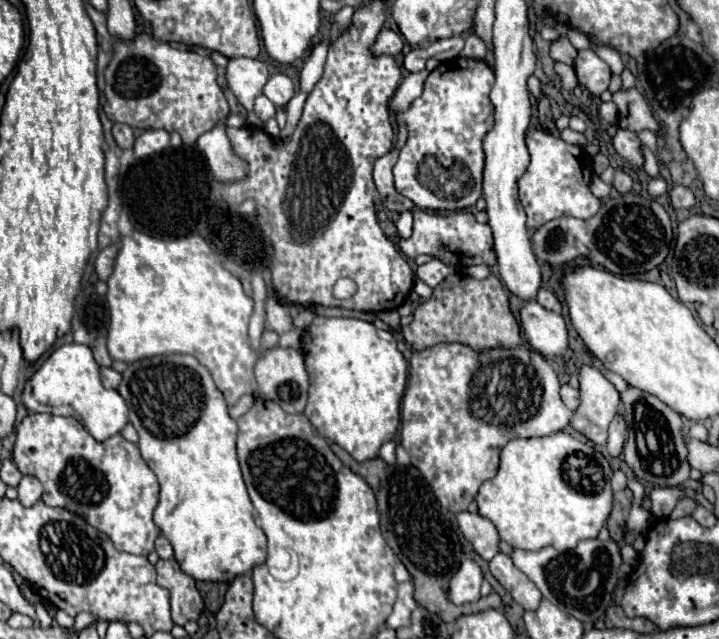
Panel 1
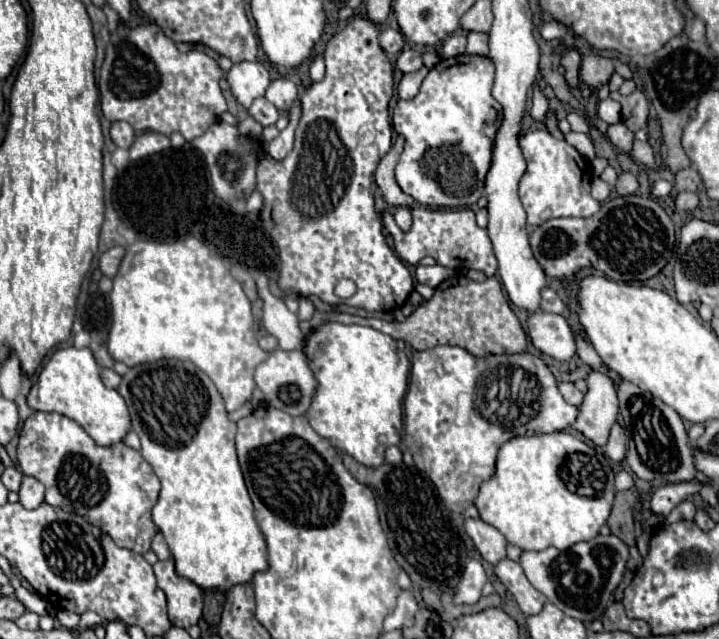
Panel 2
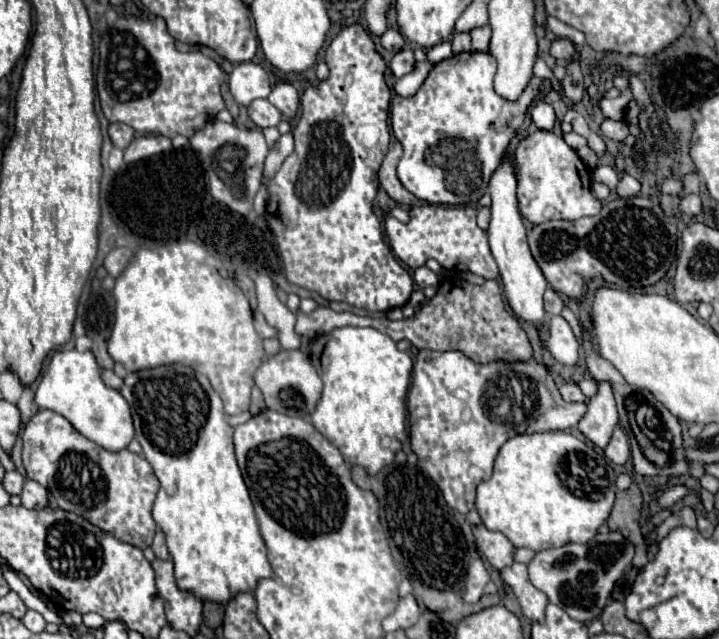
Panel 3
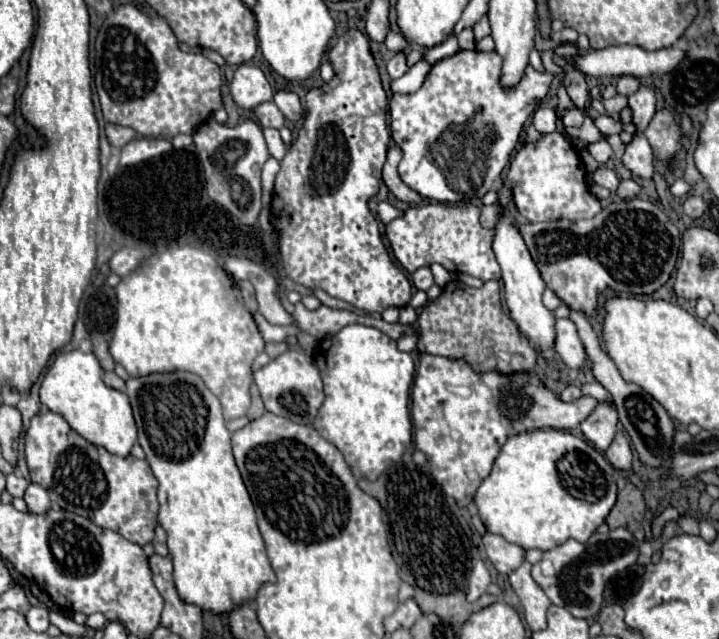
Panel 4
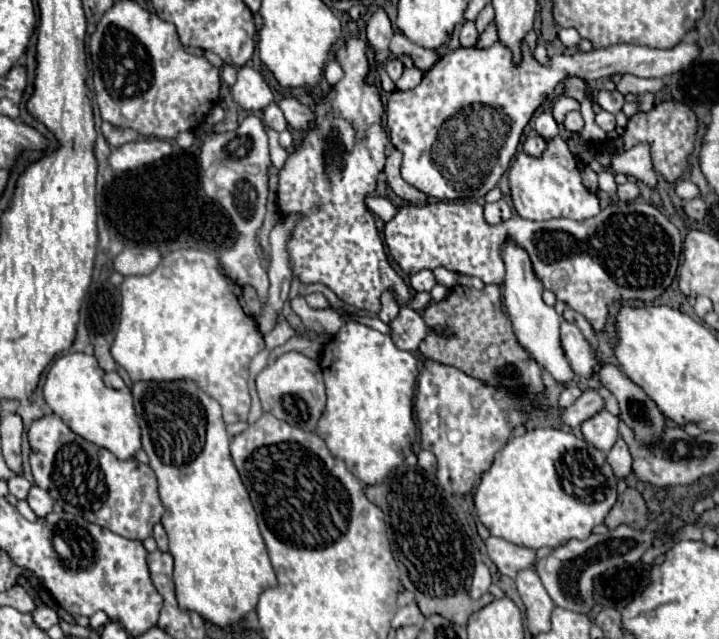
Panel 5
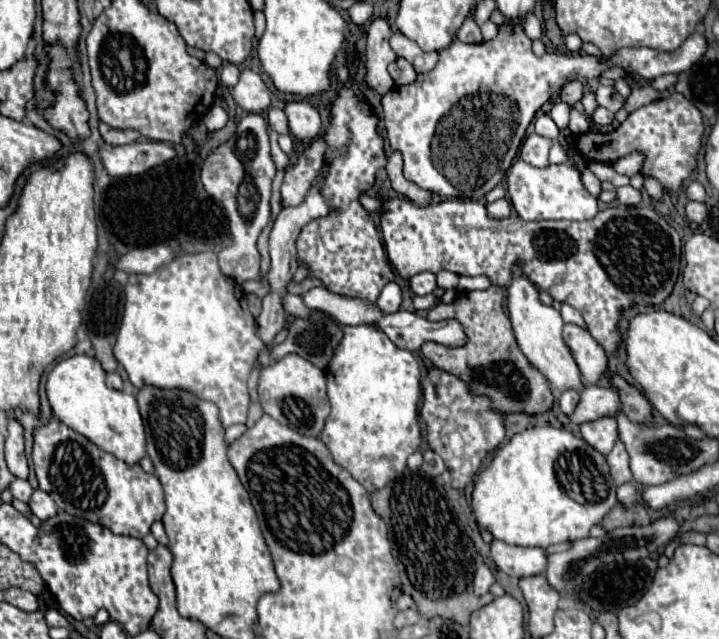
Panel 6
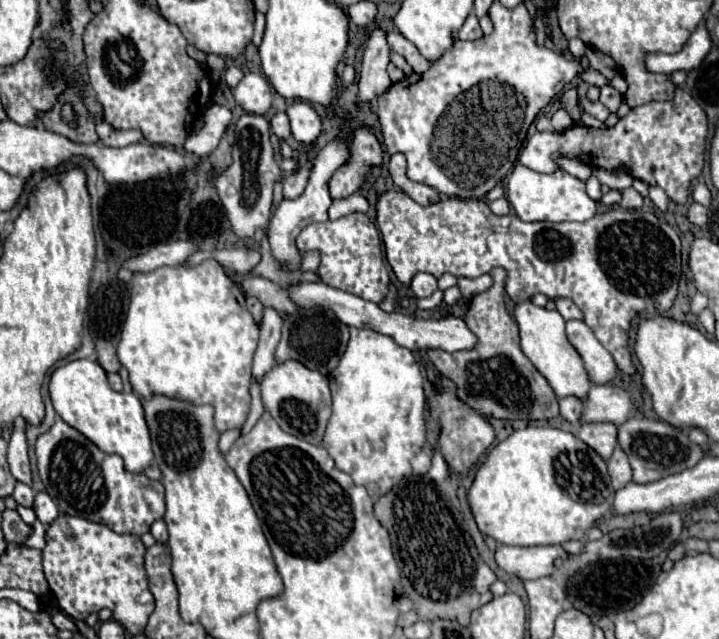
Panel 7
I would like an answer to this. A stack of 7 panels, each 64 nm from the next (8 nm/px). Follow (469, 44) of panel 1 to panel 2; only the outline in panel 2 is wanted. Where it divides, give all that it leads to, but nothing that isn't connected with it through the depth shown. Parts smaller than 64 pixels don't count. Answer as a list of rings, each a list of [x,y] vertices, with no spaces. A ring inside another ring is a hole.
[[[468,32],[468,46],[466,46],[466,54],[474,54],[474,56],[488,56],[488,34]]]

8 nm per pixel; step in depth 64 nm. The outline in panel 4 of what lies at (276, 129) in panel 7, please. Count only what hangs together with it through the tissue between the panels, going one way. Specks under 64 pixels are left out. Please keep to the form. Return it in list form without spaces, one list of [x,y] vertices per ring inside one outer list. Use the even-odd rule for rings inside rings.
[[[262,102],[254,108],[254,118],[262,128],[282,128],[284,126],[284,116],[276,108],[274,102]]]

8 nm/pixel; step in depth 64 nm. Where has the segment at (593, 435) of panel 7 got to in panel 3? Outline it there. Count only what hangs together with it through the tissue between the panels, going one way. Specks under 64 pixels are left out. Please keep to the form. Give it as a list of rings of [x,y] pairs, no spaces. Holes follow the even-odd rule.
[[[596,382],[598,390],[592,398],[586,398],[586,414],[578,422],[578,430],[592,440],[598,448],[604,448],[610,442],[612,430],[618,424],[616,400],[612,386],[608,382]]]

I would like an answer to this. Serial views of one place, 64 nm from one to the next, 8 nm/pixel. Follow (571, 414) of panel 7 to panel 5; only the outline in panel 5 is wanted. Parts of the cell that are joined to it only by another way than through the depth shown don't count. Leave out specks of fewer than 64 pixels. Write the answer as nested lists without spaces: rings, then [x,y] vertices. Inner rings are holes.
[[[566,386],[564,392],[560,394],[560,408],[570,406],[570,404],[580,396],[580,394],[582,394],[582,390],[580,390],[578,386]]]

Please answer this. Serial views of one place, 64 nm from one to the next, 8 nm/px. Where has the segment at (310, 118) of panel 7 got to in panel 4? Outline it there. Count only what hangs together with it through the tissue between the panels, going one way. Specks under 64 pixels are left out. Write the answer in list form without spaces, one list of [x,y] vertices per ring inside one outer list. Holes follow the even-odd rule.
[[[278,90],[272,98],[272,102],[280,108],[280,112],[290,120],[296,122],[302,118],[302,104],[300,98],[292,90]]]

